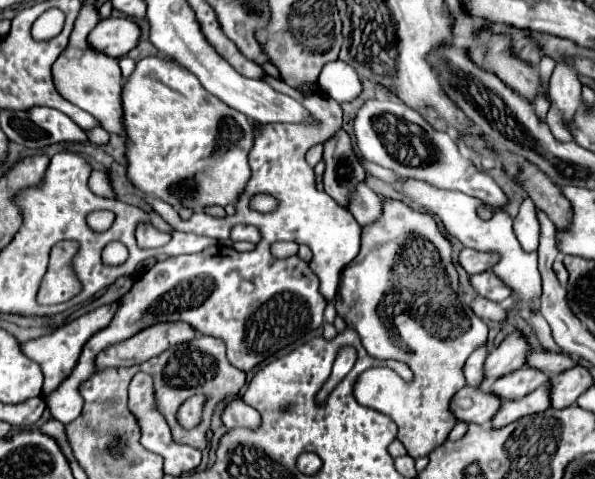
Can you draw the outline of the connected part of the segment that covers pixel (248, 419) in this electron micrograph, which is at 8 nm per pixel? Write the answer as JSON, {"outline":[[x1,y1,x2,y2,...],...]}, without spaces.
{"outline":[[238,395,224,407,222,423,226,425,226,429,234,429,234,427,256,429,260,425,260,417,258,417,258,411,252,409,248,403,244,403,242,397]]}

